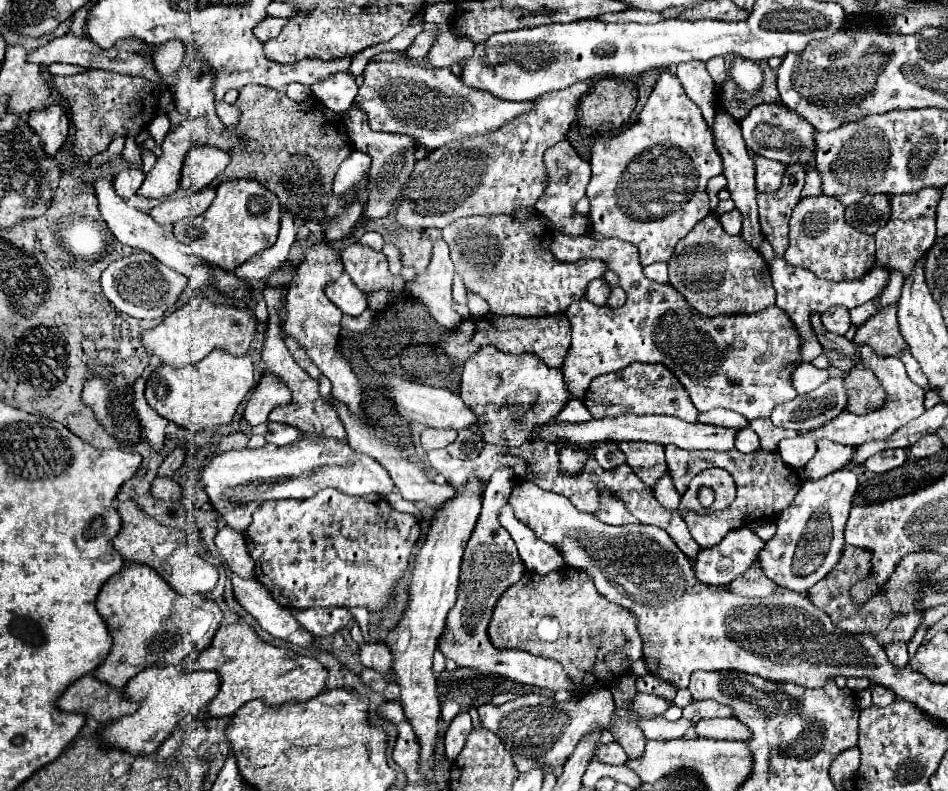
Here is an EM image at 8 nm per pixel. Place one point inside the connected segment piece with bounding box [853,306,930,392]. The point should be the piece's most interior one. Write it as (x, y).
(882, 333)

